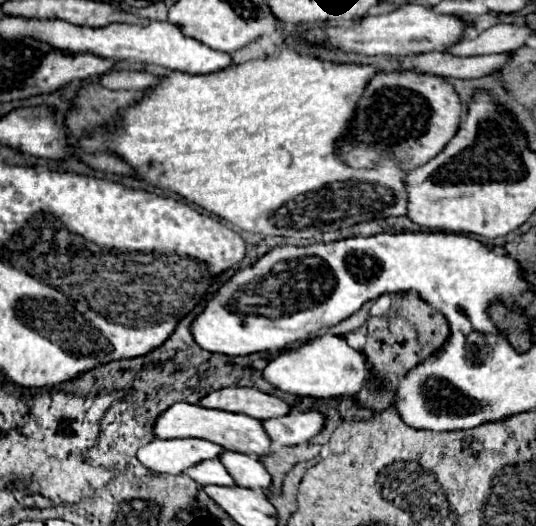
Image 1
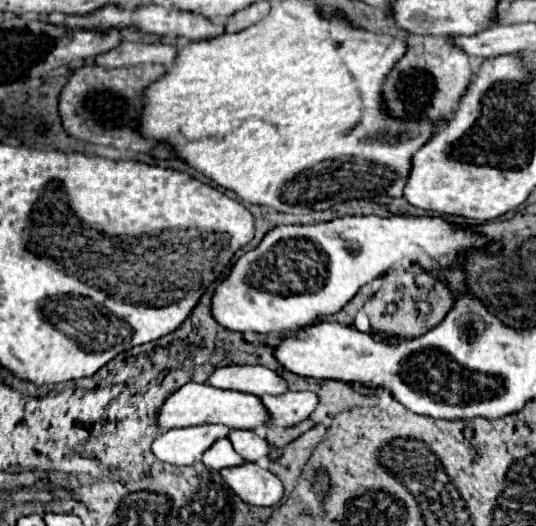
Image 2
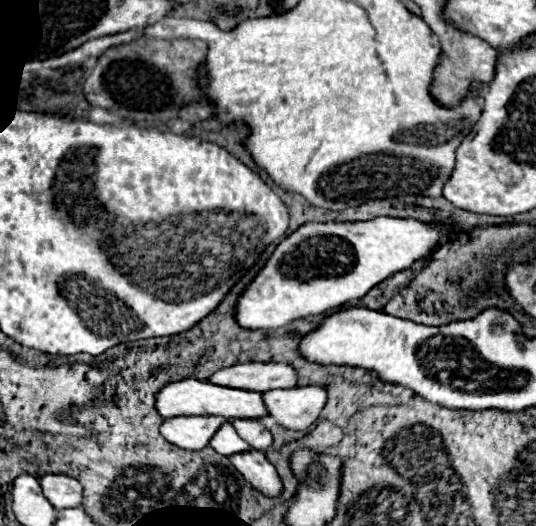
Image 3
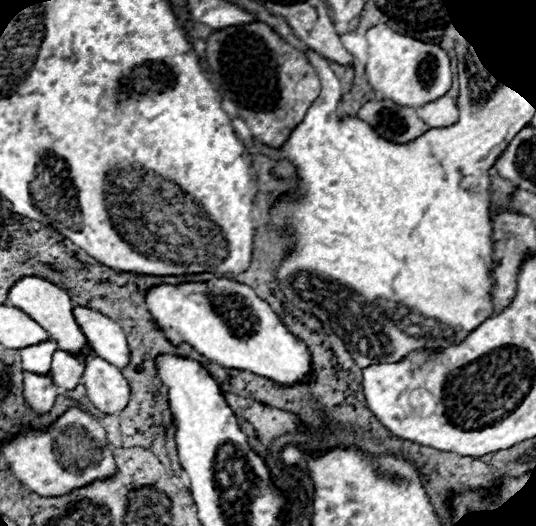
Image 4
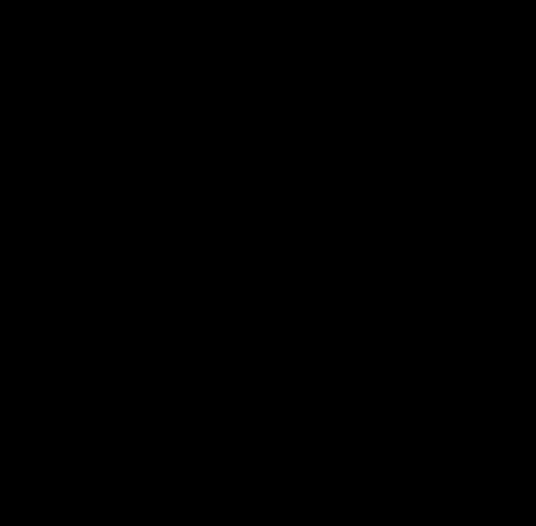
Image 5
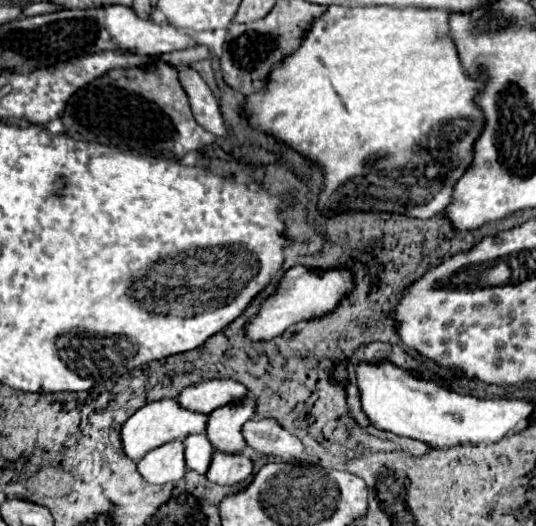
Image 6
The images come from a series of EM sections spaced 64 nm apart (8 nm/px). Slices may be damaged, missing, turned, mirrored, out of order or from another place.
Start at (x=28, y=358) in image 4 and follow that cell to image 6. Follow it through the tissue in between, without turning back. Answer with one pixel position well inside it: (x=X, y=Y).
(x=199, y=450)

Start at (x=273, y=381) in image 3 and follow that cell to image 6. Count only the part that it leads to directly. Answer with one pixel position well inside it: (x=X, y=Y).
(x=202, y=399)

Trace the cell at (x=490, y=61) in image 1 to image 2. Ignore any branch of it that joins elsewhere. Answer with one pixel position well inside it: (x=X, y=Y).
(x=519, y=38)

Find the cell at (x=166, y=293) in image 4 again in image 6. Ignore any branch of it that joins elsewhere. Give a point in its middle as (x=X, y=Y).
(x=303, y=295)

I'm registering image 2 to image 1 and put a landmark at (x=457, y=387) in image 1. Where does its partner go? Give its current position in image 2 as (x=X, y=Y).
(x=457, y=365)

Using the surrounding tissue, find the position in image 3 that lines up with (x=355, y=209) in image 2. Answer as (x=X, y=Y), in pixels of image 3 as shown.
(x=390, y=210)

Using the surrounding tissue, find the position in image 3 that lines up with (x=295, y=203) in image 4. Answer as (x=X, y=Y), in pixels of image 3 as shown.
(x=277, y=131)

